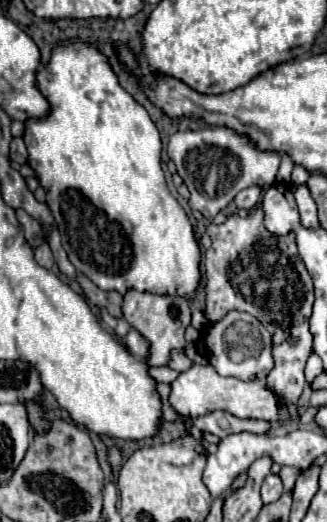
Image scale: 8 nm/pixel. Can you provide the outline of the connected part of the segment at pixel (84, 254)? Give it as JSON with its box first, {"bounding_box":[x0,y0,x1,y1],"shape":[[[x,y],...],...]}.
{"bounding_box":[24,40,200,300],"shape":[[[80,40],[76,42],[68,42],[68,44],[60,44],[52,50],[52,58],[46,70],[42,70],[44,74],[38,76],[38,86],[42,90],[42,94],[48,98],[52,110],[48,114],[46,120],[28,120],[26,122],[26,132],[24,132],[24,142],[28,148],[28,164],[30,168],[36,172],[38,182],[42,184],[42,188],[46,190],[46,204],[52,210],[52,216],[58,224],[60,236],[62,236],[62,248],[68,254],[68,260],[74,264],[74,268],[78,272],[82,272],[86,278],[90,278],[100,290],[106,292],[120,292],[126,294],[130,288],[138,290],[138,292],[150,292],[150,294],[160,294],[160,296],[182,296],[192,300],[196,296],[198,284],[200,284],[200,244],[194,236],[192,224],[184,212],[184,208],[178,204],[178,200],[168,192],[166,180],[164,180],[164,172],[160,168],[160,152],[162,152],[162,142],[160,142],[160,134],[154,126],[154,122],[150,120],[148,112],[120,86],[116,74],[112,72],[108,60],[100,54],[100,50],[96,46],[84,44]]]}

